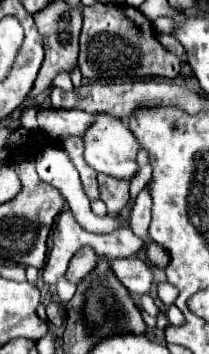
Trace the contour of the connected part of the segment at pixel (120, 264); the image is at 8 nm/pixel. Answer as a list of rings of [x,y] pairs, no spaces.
[[[116,259],[110,261],[110,265],[114,267],[114,273],[118,275],[118,279],[122,279],[124,287],[130,293],[148,293],[154,285],[154,273],[152,273],[152,265],[144,259]]]

